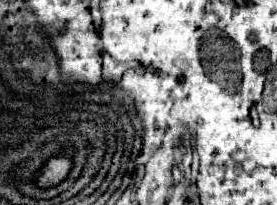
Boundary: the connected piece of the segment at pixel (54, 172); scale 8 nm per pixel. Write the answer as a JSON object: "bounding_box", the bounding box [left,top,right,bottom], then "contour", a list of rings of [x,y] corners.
{"bounding_box":[38,155,70,187],"contour":[[[58,155],[58,157],[52,157],[48,161],[48,165],[40,171],[38,175],[38,185],[40,187],[50,187],[50,185],[56,185],[60,183],[62,179],[66,179],[68,171],[70,171],[70,159],[66,155]]]}

